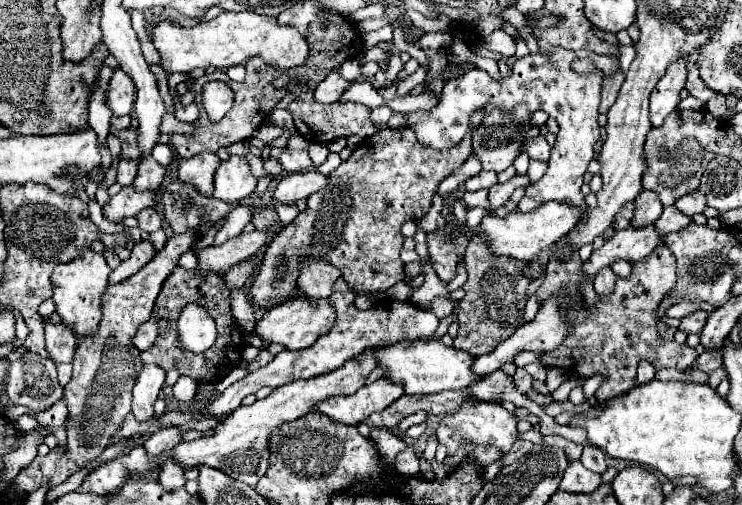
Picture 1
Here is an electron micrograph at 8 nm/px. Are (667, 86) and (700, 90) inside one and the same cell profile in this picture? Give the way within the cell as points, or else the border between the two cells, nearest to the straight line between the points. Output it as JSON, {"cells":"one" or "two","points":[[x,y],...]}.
{"cells":"two","points":[[685,87],[687,79],[687,59]]}

